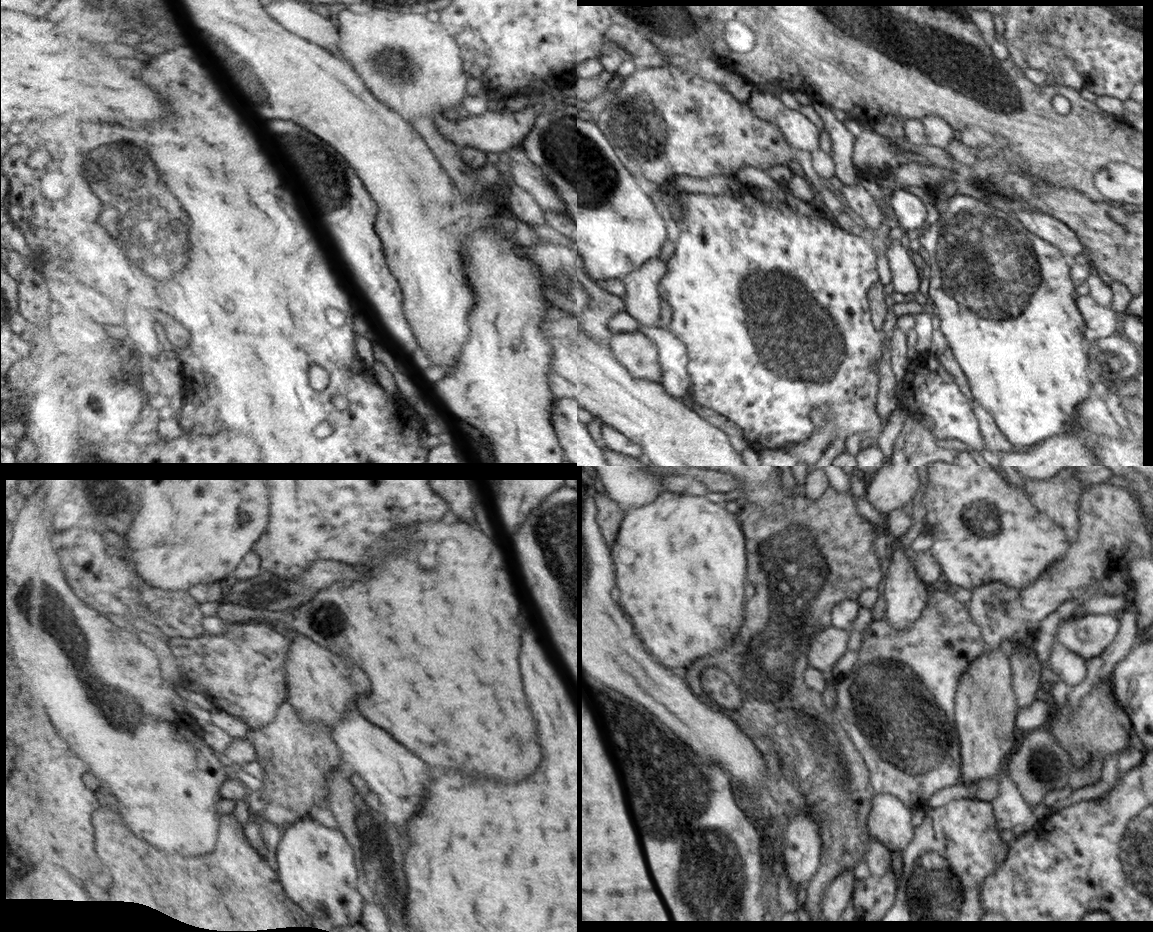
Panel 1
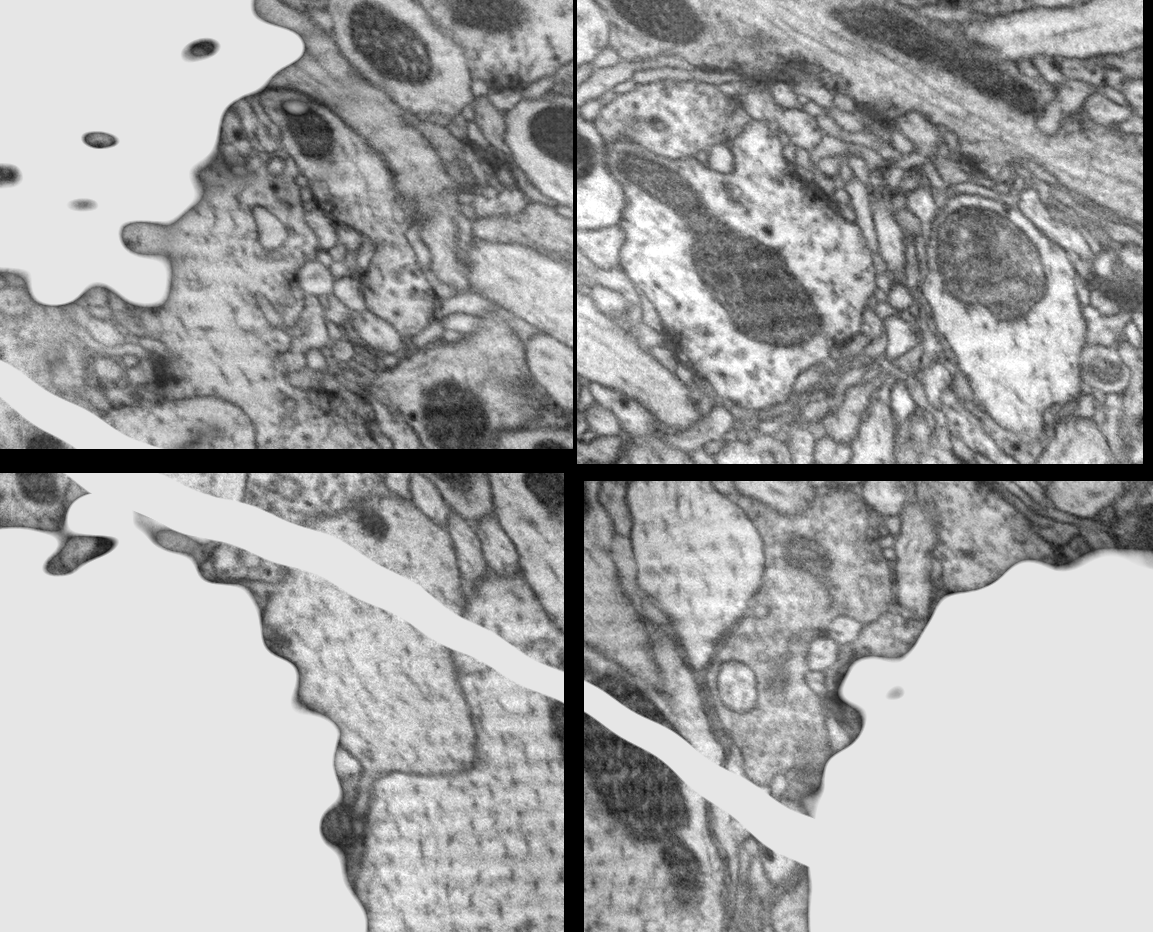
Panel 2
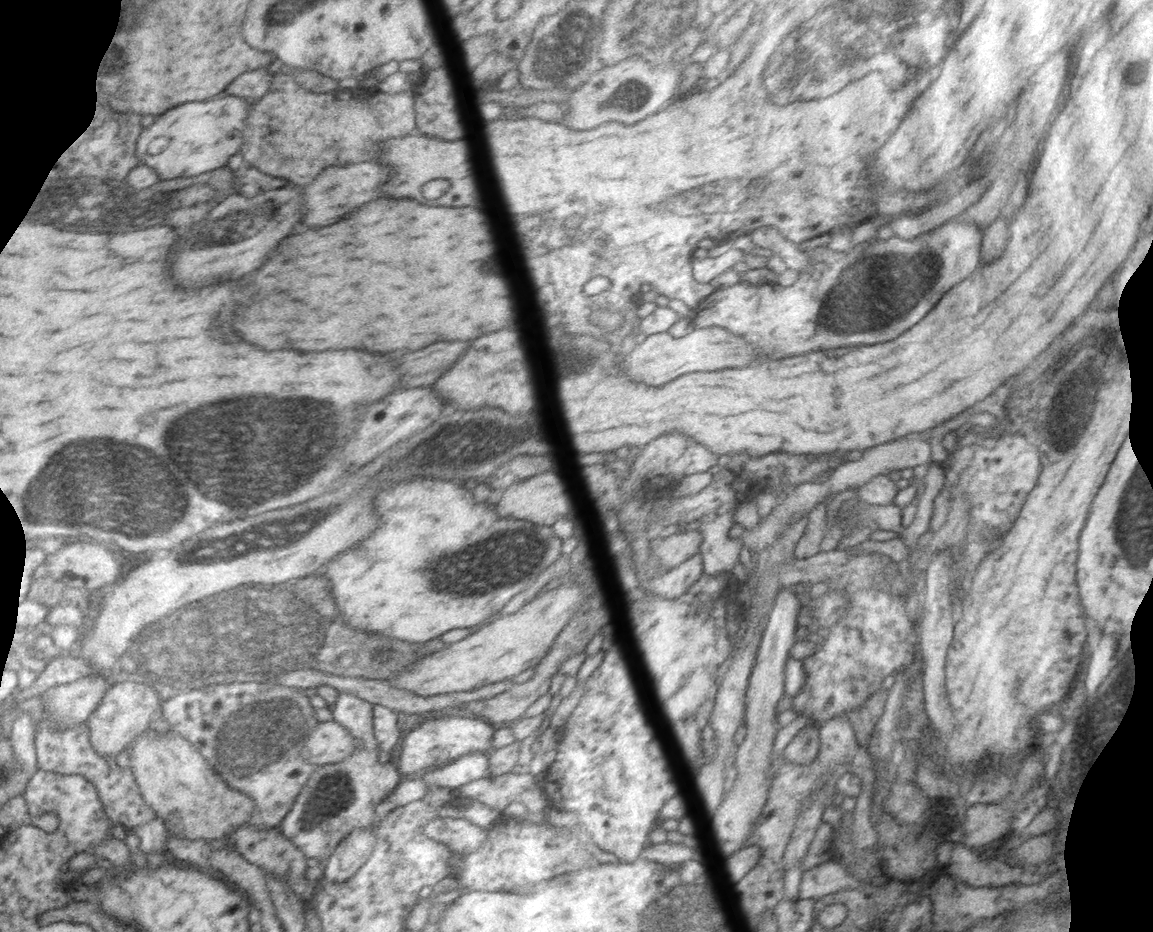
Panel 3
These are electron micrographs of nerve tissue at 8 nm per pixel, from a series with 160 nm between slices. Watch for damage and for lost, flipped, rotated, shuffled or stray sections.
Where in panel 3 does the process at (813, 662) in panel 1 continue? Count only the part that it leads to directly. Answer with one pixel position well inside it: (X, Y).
(340, 798)

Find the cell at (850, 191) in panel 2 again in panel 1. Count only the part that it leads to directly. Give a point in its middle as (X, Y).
(841, 140)

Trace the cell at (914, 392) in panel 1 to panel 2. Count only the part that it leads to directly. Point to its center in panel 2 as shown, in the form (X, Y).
(962, 426)

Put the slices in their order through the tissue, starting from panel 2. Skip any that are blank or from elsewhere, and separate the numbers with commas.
2, 1, 3

